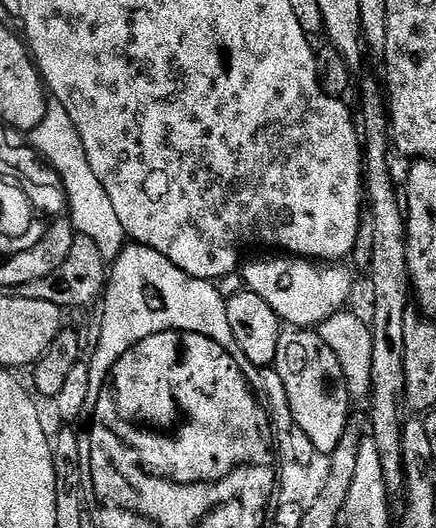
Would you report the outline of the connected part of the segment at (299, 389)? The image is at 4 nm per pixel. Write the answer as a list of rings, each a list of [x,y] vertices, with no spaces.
[[[300,330],[295,333],[297,336],[292,341],[285,343],[282,348],[282,355],[278,360],[280,376],[284,379],[284,388],[288,391],[288,404],[300,423],[300,428],[312,439],[312,444],[317,453],[332,454],[344,440],[348,432],[348,411],[354,408],[354,401],[348,396],[347,384],[334,388],[334,376],[336,376],[336,363],[334,362],[334,350],[323,341],[323,338],[312,330]]]

